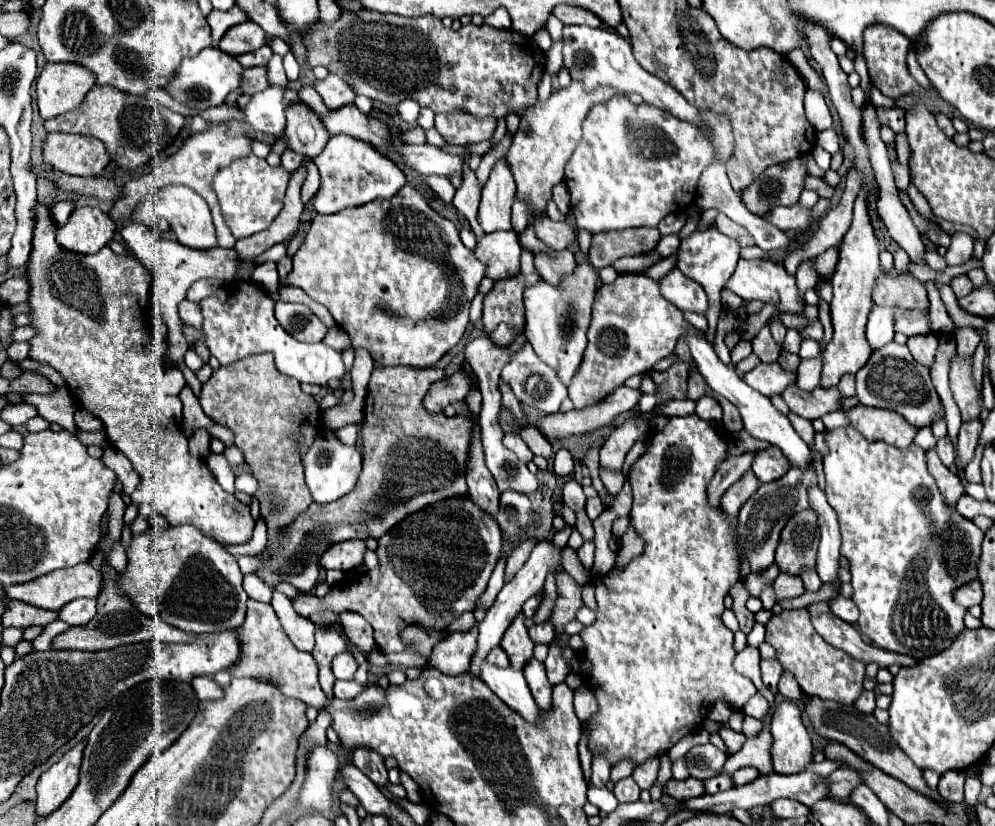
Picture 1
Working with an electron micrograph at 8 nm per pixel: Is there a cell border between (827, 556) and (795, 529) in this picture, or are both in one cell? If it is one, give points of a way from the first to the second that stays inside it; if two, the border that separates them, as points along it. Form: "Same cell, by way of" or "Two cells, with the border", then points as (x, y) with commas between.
Two cells, with the border (810, 508), (814, 509), (814, 512), (818, 513), (818, 524), (820, 525), (821, 530), (816, 565), (814, 566), (814, 568)

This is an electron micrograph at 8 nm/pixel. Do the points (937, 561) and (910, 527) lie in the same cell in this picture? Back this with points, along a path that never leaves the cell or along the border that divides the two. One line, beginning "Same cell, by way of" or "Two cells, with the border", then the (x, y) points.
Same cell, by way of (926, 542)

